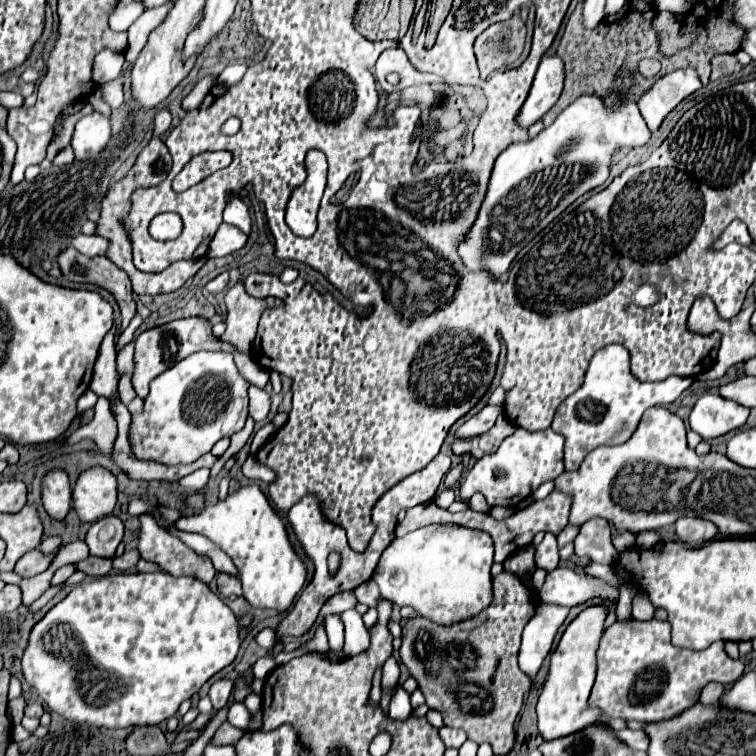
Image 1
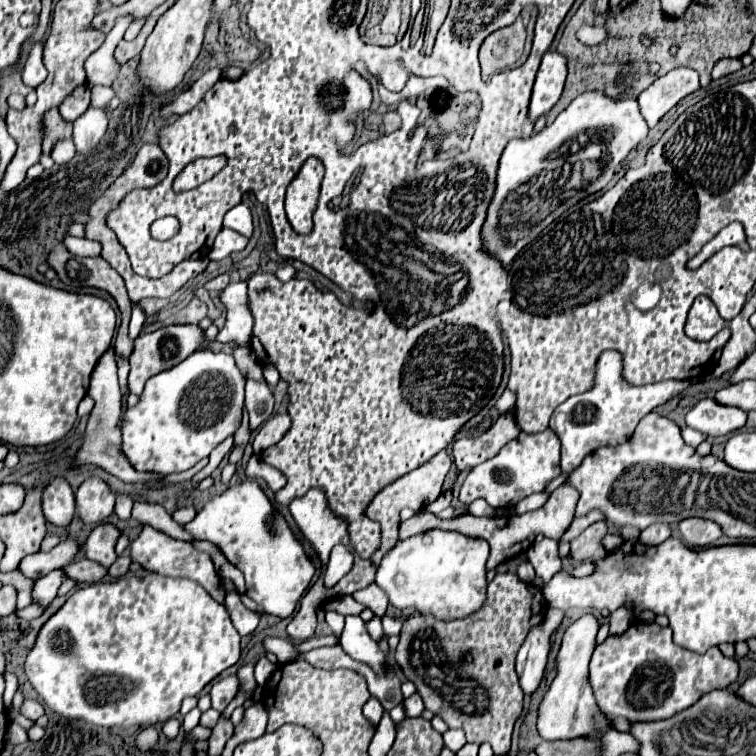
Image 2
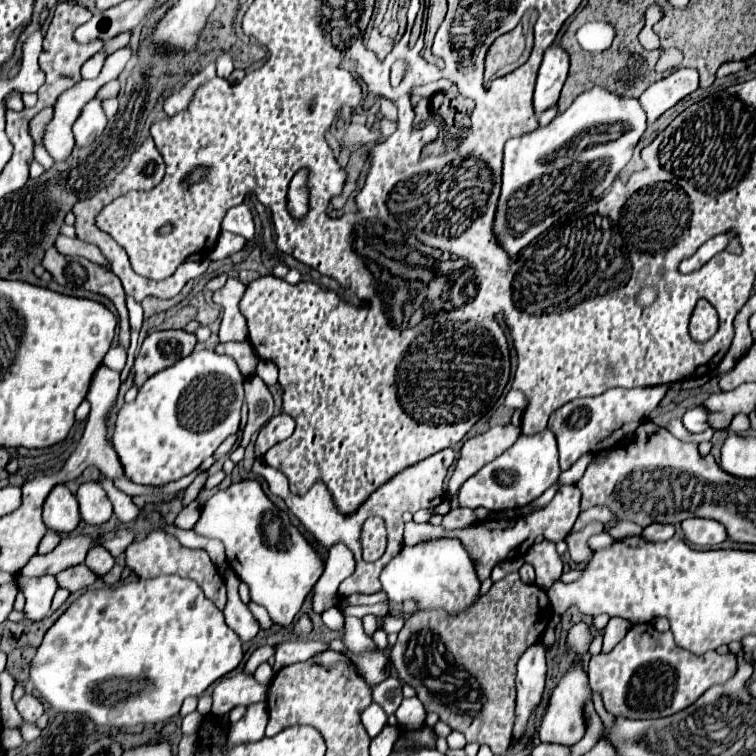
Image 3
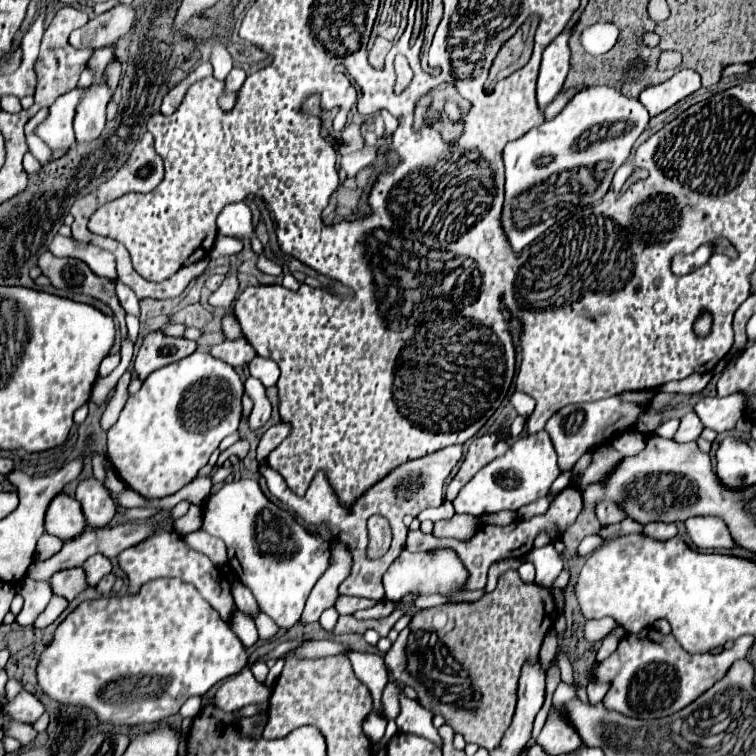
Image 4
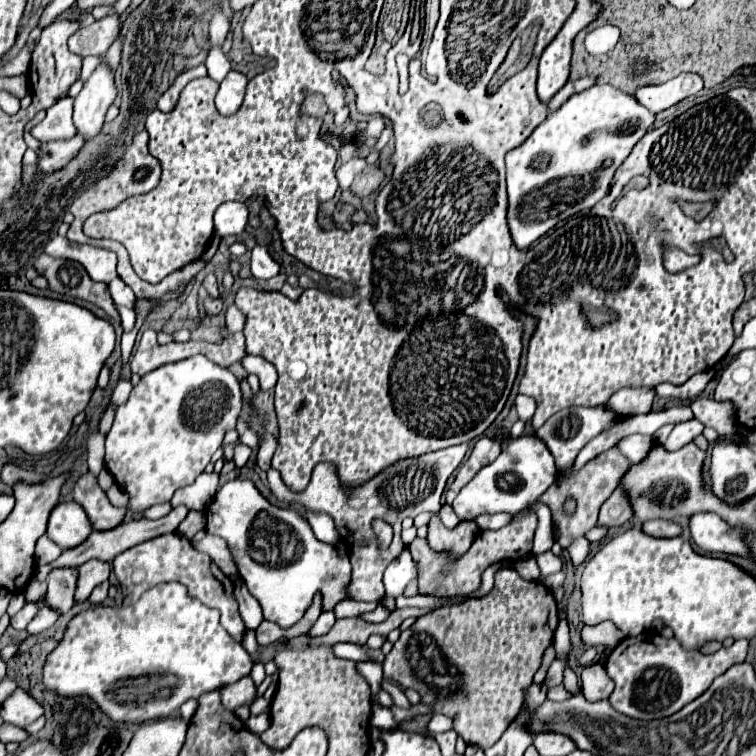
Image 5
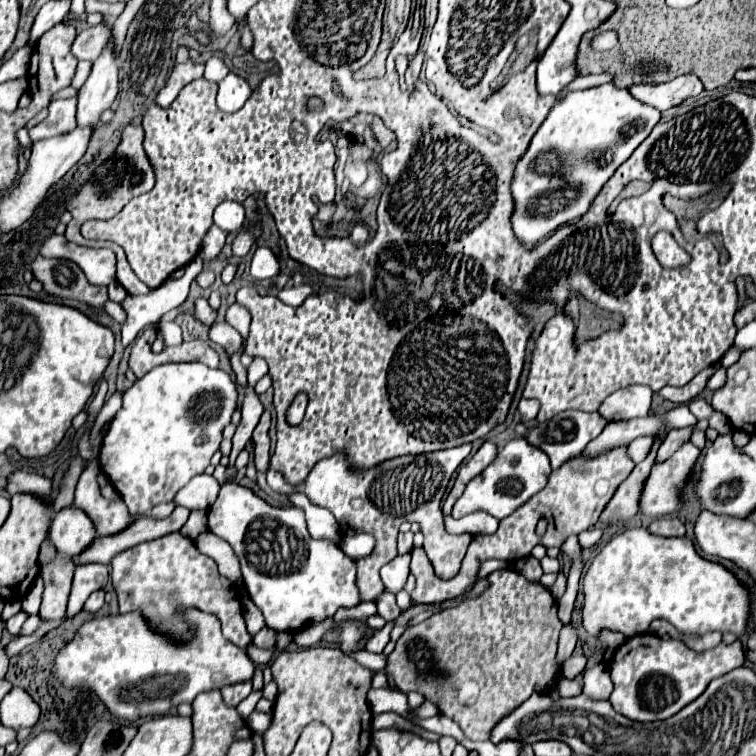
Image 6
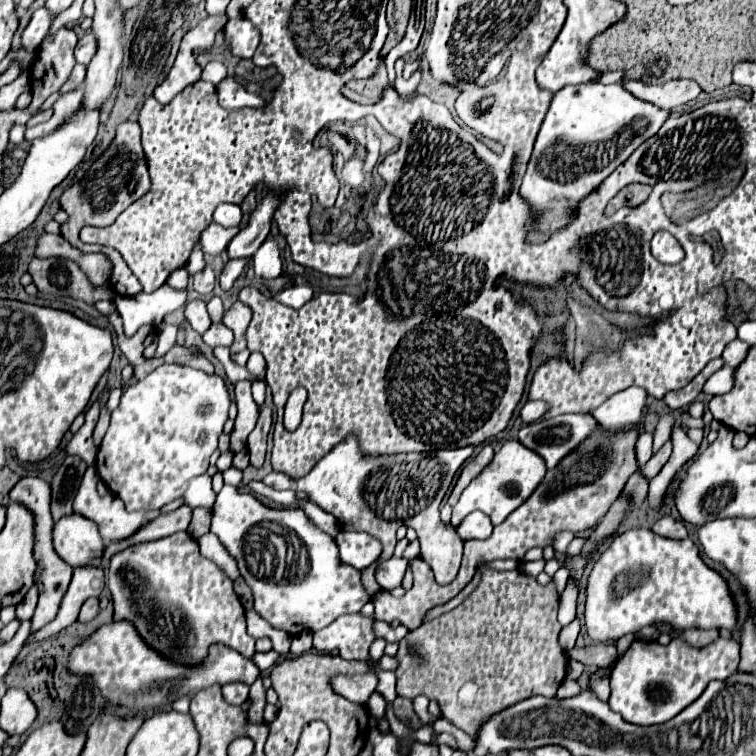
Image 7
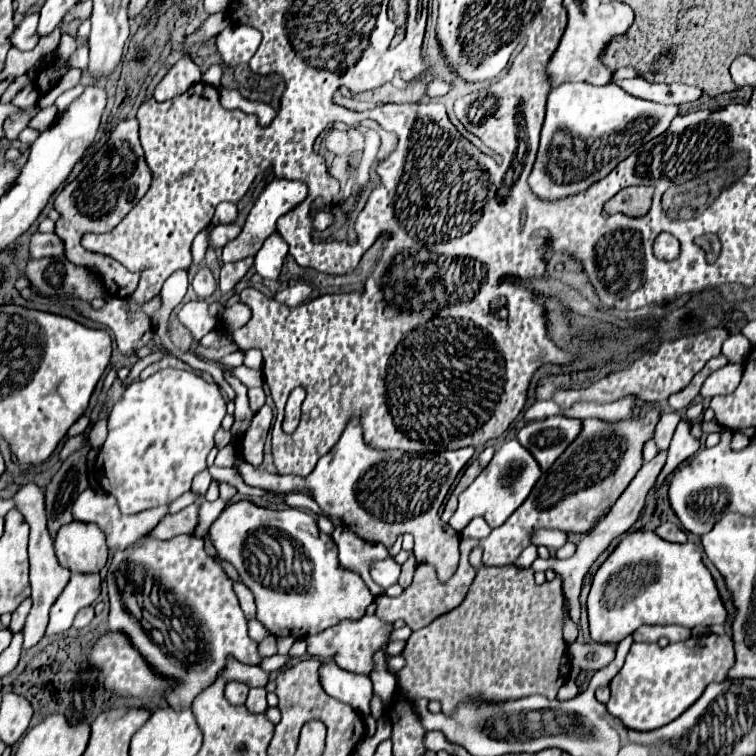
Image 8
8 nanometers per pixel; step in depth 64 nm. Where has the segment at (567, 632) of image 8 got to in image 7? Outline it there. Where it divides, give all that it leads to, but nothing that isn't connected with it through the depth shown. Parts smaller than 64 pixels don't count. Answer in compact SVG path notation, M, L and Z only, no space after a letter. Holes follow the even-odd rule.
M568 580L563 593L560 595L560 606L558 609L558 621L562 627L570 624L576 617L578 598L578 586L573 580Z

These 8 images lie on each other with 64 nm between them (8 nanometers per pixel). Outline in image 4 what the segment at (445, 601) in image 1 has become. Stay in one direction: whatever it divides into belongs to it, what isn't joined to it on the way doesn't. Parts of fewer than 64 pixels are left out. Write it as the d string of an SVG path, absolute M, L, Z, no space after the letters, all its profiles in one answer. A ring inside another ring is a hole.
M402 550L402 554L390 564L390 568L384 574L384 586L386 586L386 598L390 602L398 602L402 600L402 596L406 594L452 594L452 592L460 592L462 584L466 582L466 568L462 566L462 562L458 560L458 556L454 556L452 550L438 550L432 554L426 552L408 552Z

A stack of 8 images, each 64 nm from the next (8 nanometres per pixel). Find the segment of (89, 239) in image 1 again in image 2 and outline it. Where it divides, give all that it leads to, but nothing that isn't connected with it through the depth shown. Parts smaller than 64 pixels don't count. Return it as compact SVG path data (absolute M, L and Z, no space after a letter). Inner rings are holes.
M66 236L66 240L62 240L62 244L66 246L68 252L72 252L74 256L98 256L102 246L94 240L86 240L86 238L72 238L72 236Z

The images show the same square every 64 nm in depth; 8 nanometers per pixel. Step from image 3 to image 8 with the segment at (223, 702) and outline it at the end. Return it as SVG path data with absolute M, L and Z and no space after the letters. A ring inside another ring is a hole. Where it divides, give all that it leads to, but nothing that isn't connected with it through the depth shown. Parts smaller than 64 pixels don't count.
M228 682L226 686L226 698L230 704L244 704L246 702L246 696L248 696L248 686L242 684L242 682Z

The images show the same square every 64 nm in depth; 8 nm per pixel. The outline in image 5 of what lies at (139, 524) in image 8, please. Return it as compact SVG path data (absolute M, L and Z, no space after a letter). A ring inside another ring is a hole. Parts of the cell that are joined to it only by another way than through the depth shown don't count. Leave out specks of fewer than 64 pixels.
M86 472L84 476L80 476L80 480L72 490L72 496L74 496L74 502L78 502L88 514L94 530L116 528L118 524L122 524L126 516L124 508L116 508L110 504L110 500L106 498L104 490L98 486L96 476L92 472Z

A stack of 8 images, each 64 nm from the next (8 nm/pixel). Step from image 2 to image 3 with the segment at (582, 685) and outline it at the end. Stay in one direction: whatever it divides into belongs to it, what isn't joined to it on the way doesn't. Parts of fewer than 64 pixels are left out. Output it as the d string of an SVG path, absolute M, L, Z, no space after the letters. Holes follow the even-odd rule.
M580 622L576 626L572 626L570 634L568 634L568 646L572 652L576 652L578 656L584 656L588 652L588 646L590 646L590 638L592 638L592 632L590 632L590 626ZM580 660L572 664L572 668L562 676L558 686L552 692L548 710L540 724L540 740L546 744L562 744L562 746L574 746L584 736L584 702L590 698L590 686L588 676L580 668Z

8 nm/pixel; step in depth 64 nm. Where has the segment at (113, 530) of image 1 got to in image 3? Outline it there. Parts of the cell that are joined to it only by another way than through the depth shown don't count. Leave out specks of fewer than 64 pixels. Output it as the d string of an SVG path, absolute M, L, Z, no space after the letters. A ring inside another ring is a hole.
M94 546L90 550L90 554L86 556L86 562L84 562L96 576L104 576L112 566L114 566L114 558L102 548L102 546Z

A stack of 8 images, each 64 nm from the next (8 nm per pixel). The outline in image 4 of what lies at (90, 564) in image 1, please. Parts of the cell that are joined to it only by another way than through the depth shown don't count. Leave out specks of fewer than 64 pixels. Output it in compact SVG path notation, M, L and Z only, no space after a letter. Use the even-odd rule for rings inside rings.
M70 568L56 572L50 578L50 588L54 596L62 596L72 602L84 588L86 588L86 574L82 568Z

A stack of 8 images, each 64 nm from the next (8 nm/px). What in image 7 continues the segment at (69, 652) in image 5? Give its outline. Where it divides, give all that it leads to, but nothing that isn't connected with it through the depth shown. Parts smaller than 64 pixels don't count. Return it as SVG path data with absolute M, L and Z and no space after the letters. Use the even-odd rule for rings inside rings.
M112 622L100 626L84 644L72 650L68 668L74 676L90 676L106 700L126 708L136 706L138 710L172 704L176 698L194 694L210 684L252 684L260 676L260 670L252 660L222 646L212 646L210 656L198 668L178 666L152 650L130 622Z

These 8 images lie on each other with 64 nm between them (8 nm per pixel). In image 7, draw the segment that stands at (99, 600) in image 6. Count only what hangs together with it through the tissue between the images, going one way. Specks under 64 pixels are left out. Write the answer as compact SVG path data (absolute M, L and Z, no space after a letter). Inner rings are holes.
M88 598L80 610L78 622L90 622L98 614L98 598Z

